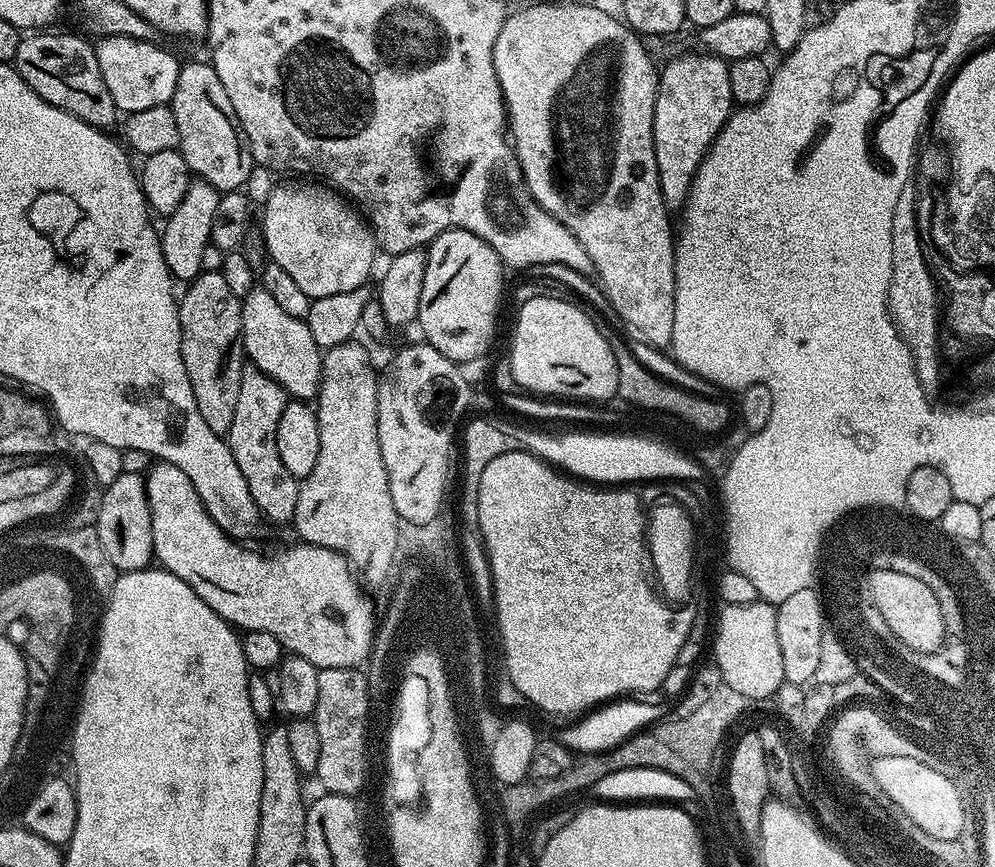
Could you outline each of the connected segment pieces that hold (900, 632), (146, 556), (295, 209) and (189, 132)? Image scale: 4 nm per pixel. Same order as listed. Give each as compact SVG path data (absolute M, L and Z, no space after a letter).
M880 569L871 573L868 589L873 594L873 602L879 613L898 640L914 648L930 648L937 651L941 647L946 636L942 610L939 609L938 599L933 590L930 590L925 582L906 573Z
M122 472L114 482L110 482L108 487L103 489L103 493L101 509L94 518L94 527L101 539L102 549L117 573L140 572L154 560L154 534L144 476L139 472Z
M320 182L312 183L316 184L280 184L269 194L262 231L267 259L282 266L298 282L298 290L310 298L363 288L369 283L372 263L378 257L369 221L339 191Z
M181 63L170 107L178 121L178 151L186 158L186 166L193 177L205 180L222 194L243 189L254 169L250 142L240 131L238 114L234 114L234 105L211 63Z

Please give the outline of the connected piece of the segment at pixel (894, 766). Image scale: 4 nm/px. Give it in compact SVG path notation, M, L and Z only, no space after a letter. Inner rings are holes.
M912 755L906 757L880 757L871 761L874 778L889 795L890 801L904 808L920 828L928 828L932 836L954 836L956 839L965 831L965 801L960 795L957 781L952 781L944 772L931 768L932 764Z

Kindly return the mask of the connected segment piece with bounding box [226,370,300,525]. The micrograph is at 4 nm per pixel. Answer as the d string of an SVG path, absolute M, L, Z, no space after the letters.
M255 370L241 372L242 390L238 390L238 406L234 406L234 422L230 422L227 434L228 449L250 486L250 498L260 508L260 515L265 521L273 520L276 524L287 525L294 518L294 506L298 502L300 481L295 480L282 466L278 458L278 418L289 402L284 388L278 386L266 374Z

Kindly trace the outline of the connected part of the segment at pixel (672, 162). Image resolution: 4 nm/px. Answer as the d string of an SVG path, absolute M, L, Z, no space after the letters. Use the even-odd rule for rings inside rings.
M707 50L688 52L658 72L654 110L654 154L658 158L658 182L670 210L683 209L698 166L709 146L734 111L730 90L729 61Z

